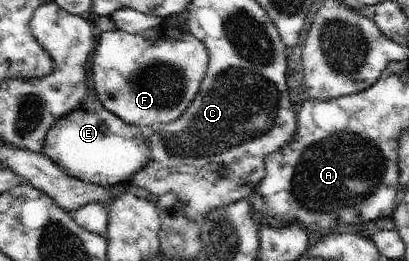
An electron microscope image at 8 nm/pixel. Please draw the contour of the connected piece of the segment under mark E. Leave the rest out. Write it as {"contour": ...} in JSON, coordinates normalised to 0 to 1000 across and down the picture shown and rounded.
{"contour":[[[220,349],[200,398],[171,437],[142,452],[108,536],[108,586],[166,674],[252,716],[279,716],[293,697],[320,697],[323,674],[357,644],[367,621],[362,506],[308,475],[274,429],[264,429],[235,356]]]}

